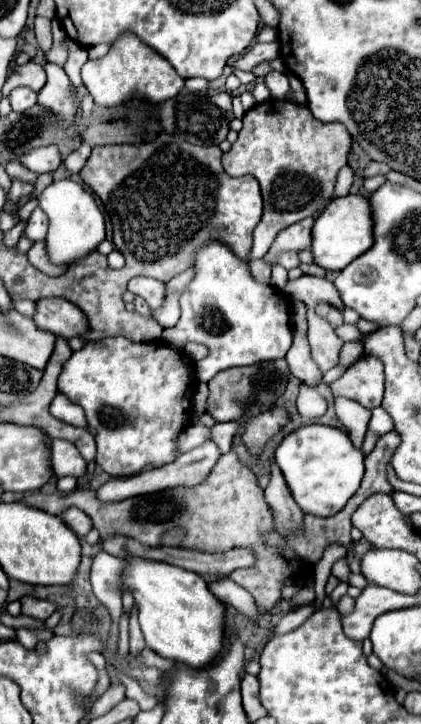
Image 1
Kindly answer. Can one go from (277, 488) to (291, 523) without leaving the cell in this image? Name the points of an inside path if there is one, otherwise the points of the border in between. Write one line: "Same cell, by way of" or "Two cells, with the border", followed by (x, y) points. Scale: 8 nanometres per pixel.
Same cell, by way of (290, 523)

